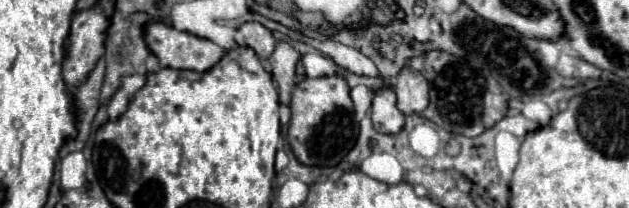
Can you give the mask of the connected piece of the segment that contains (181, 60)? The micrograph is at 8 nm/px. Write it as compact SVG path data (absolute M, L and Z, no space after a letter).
M161 21L147 25L145 41L159 57L159 63L171 69L189 69L201 73L217 65L227 53L213 41L177 31Z

